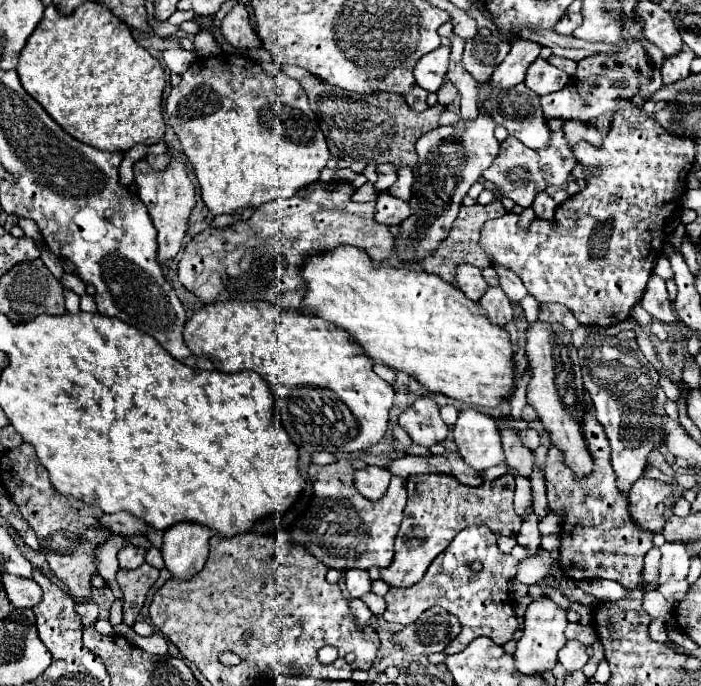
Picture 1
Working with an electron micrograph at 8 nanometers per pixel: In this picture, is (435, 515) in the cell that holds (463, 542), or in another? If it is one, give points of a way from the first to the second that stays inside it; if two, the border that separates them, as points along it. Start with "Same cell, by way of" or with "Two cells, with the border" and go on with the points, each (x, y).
Two cells, with the border (430, 565), (439, 554), (443, 553), (443, 550), (447, 549), (451, 540), (461, 530), (467, 528), (467, 526), (485, 525), (496, 535)

